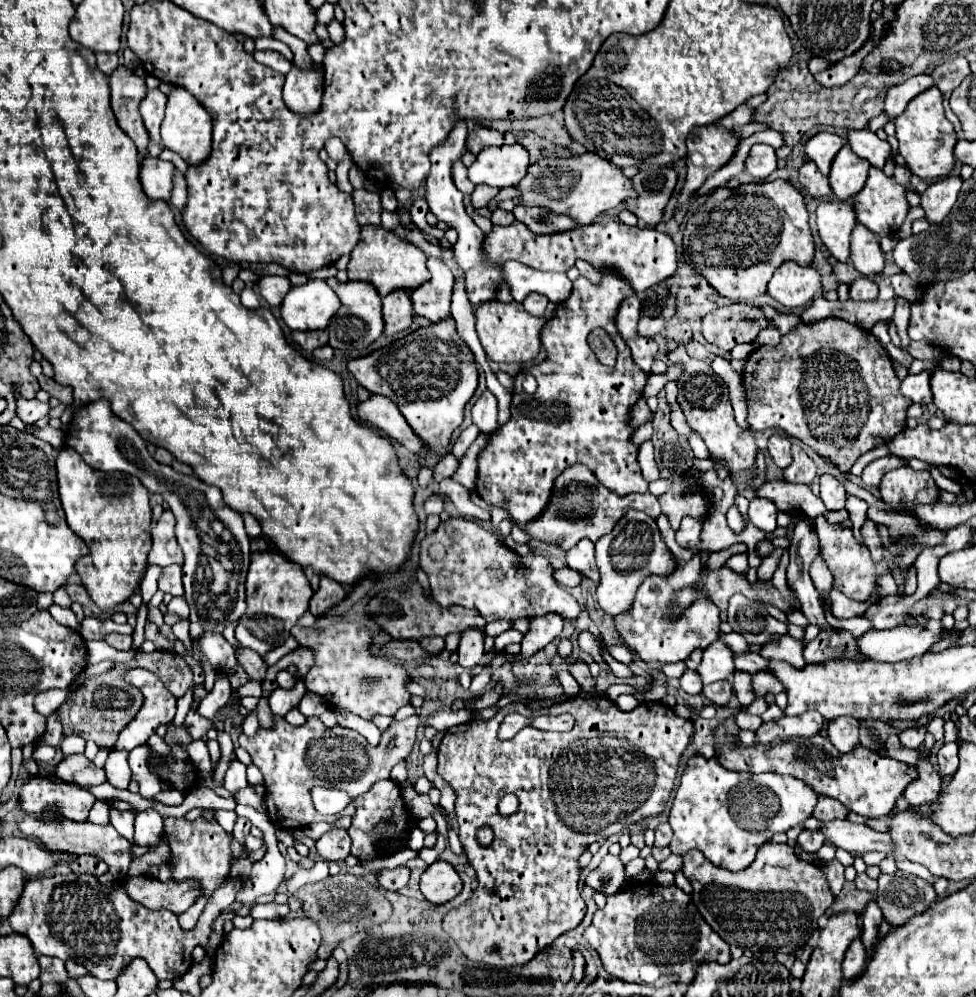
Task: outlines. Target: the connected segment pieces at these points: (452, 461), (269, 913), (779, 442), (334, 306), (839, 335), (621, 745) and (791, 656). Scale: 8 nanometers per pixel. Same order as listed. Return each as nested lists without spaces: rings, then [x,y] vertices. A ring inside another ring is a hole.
[[[448,453],[448,455],[442,457],[440,463],[436,465],[436,469],[434,469],[434,479],[436,479],[436,481],[442,481],[442,479],[446,479],[446,477],[452,477],[452,475],[456,473],[456,467],[458,467],[458,459],[456,459],[452,453]]]
[[[268,903],[268,905],[256,905],[252,907],[250,915],[254,919],[278,919],[278,917],[286,917],[290,913],[288,905],[278,905],[278,903]]]
[[[772,435],[768,439],[768,453],[774,459],[774,463],[784,469],[792,463],[792,455],[790,455],[790,439],[786,435]]]
[[[310,279],[306,285],[292,287],[288,295],[282,299],[280,317],[290,327],[290,331],[312,331],[312,329],[326,329],[332,315],[338,311],[340,301],[332,287],[322,279]]]
[[[836,317],[798,325],[792,333],[782,337],[778,347],[758,347],[746,361],[744,387],[752,431],[782,429],[818,455],[832,459],[842,473],[848,473],[862,453],[888,443],[904,431],[906,411],[912,405],[912,401],[900,393],[900,379],[882,343],[872,333]]]
[[[576,697],[554,707],[554,715],[570,711],[574,717],[576,723],[570,733],[550,733],[524,727],[512,741],[500,741],[498,727],[502,719],[514,711],[522,715],[538,715],[538,711],[528,707],[504,707],[488,721],[472,719],[448,729],[438,749],[438,775],[458,795],[458,835],[478,879],[472,897],[458,909],[448,911],[442,927],[470,961],[496,967],[528,963],[562,933],[568,933],[584,919],[586,903],[578,891],[580,855],[594,841],[608,839],[626,825],[664,811],[672,793],[678,759],[690,741],[686,721],[662,701],[646,701],[638,705],[638,713],[624,713],[610,699]],[[506,793],[514,793],[520,799],[520,811],[510,817],[498,815],[498,799]],[[484,825],[494,829],[492,847],[480,847],[476,843],[476,831]]]
[[[784,635],[774,643],[766,643],[762,647],[760,655],[764,659],[780,659],[780,661],[792,663],[792,667],[796,667],[796,669],[804,667],[804,663],[806,663],[804,655],[802,655],[802,641],[796,641],[790,635]]]

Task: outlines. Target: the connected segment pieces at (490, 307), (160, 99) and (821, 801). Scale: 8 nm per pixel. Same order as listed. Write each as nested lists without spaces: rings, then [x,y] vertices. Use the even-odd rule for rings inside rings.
[[[494,299],[494,301],[482,303],[474,311],[474,315],[476,315],[476,331],[488,359],[496,363],[526,363],[536,359],[536,355],[540,353],[540,331],[544,323],[550,319],[552,309],[546,311],[544,317],[534,317],[522,307],[522,303],[516,303],[516,301],[502,303]]]
[[[154,89],[154,91],[148,91],[146,99],[140,103],[140,115],[144,117],[144,125],[150,133],[150,139],[156,143],[160,143],[160,125],[164,119],[166,101],[168,97],[160,89]]]
[[[818,797],[818,805],[814,809],[814,817],[820,821],[834,821],[834,819],[846,819],[848,809],[836,801],[836,799],[828,799],[828,797]]]

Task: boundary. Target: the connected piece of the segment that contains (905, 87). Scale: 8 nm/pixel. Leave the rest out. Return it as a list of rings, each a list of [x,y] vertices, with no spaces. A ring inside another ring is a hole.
[[[924,73],[924,75],[914,75],[912,79],[896,85],[896,87],[890,87],[886,93],[884,111],[890,115],[890,119],[896,119],[916,95],[930,89],[932,85],[934,85],[932,77]]]

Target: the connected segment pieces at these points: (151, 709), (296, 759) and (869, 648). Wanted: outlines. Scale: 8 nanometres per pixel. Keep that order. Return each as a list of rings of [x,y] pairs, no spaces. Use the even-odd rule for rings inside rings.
[[[132,669],[126,673],[124,679],[144,693],[142,709],[118,735],[118,743],[114,745],[114,749],[132,751],[134,747],[146,743],[148,737],[152,737],[160,725],[168,725],[174,719],[178,699],[170,695],[170,691],[160,683],[158,675],[150,671]]]
[[[412,715],[404,721],[394,721],[390,725],[388,731],[382,733],[382,741],[378,747],[372,747],[366,743],[366,739],[352,731],[352,729],[344,729],[344,727],[324,727],[320,723],[318,717],[310,717],[302,727],[294,727],[290,725],[284,717],[276,717],[276,727],[274,729],[258,729],[258,733],[254,737],[246,737],[244,733],[240,735],[240,747],[244,747],[252,759],[254,765],[262,771],[264,781],[266,781],[266,803],[268,803],[268,817],[274,825],[278,827],[286,827],[286,829],[302,829],[310,823],[316,821],[326,821],[326,823],[334,823],[338,821],[342,815],[354,815],[356,813],[356,805],[350,803],[340,815],[320,815],[314,809],[314,803],[310,799],[310,791],[312,787],[328,787],[328,789],[344,789],[352,799],[356,799],[358,795],[366,793],[376,781],[380,779],[388,779],[390,777],[390,769],[396,763],[402,763],[408,759],[412,747],[414,747],[414,739],[416,739],[416,729],[420,725],[420,717]]]
[[[928,621],[926,625],[902,625],[884,631],[872,629],[858,639],[858,647],[872,661],[894,663],[928,653],[944,633],[946,627],[940,621]]]

